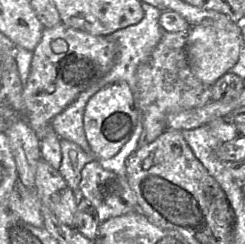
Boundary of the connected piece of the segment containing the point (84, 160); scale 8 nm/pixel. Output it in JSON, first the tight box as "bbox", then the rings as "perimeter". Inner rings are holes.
{"bbox":[58,139,93,202],"perimeter":[[[60,139],[60,148],[62,159],[58,172],[77,195],[78,202],[78,200],[82,198],[79,194],[81,171],[93,157],[85,153],[77,144],[66,139]]]}

